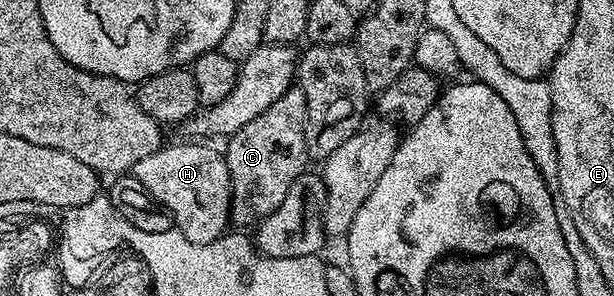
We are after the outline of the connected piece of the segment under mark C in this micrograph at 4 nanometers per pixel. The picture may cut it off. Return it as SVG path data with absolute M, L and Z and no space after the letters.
M293 85L265 113L253 117L249 125L237 129L235 135L226 140L225 158L229 165L231 178L231 223L236 228L254 228L269 213L285 201L285 193L289 193L289 185L304 174L306 163L309 163L307 146L305 145L305 121L307 106L305 93L299 86Z

